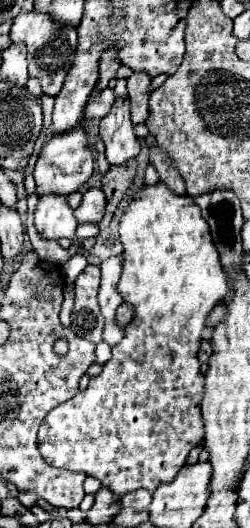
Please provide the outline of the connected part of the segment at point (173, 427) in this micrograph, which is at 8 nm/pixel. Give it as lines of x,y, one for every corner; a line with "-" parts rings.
163,184
147,186
135,194
135,198
131,200
129,208
125,210
125,214
119,222
119,234
121,234
121,242
123,242
123,274
121,274
117,290
119,290
123,302
133,306
133,310
135,310
133,320
123,328
123,340
111,348
113,356
109,362
103,364
101,374
91,376
89,386
85,390
79,390
71,400
59,404
57,408
53,408
47,414
47,418
43,420
43,424
39,428
39,448
41,448
41,454
45,456
45,460
49,460
49,464
55,464
57,468
85,472
87,476
97,478
105,488
111,488
115,494
125,494
125,492
133,492
139,488
153,492
159,484
167,484
177,476
177,472
183,468
189,452
195,446
199,446
199,442
201,442
201,436
203,436
201,398
203,398
205,376
199,370
197,352
199,352
199,344
201,344
201,332
207,326
205,322
207,322
211,310
227,296
229,284
225,280
221,262
217,260
217,250
213,248
213,240
209,236
209,224
205,224
201,210
197,208
197,204
193,200
189,200
189,196
173,196
173,192
169,192
169,188
165,188

